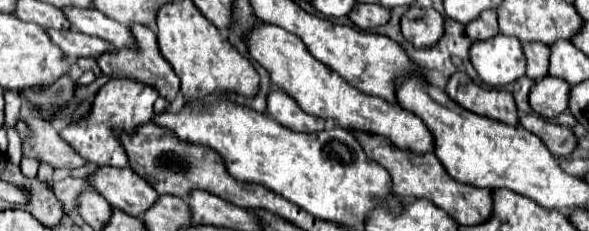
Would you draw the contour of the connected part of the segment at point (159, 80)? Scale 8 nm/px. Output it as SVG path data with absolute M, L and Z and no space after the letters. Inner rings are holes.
M131 25L131 29L133 29L133 35L137 37L139 51L137 49L121 49L117 53L105 53L105 57L99 57L97 59L103 75L107 75L111 79L125 77L125 79L133 79L133 81L145 83L145 85L153 87L169 103L173 103L175 97L177 97L177 93L179 93L179 77L173 73L171 65L161 57L155 33L149 27L143 27L143 25Z

